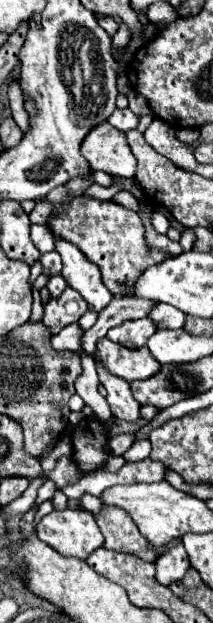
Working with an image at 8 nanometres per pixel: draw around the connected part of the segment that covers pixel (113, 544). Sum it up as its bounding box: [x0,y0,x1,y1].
[94,505,158,561]

